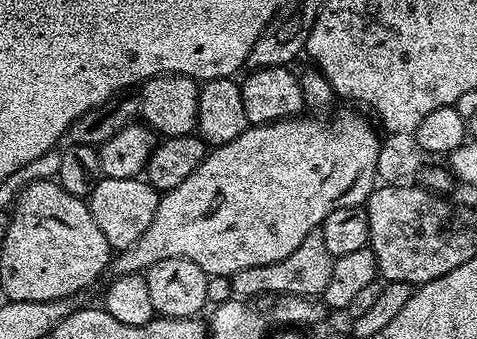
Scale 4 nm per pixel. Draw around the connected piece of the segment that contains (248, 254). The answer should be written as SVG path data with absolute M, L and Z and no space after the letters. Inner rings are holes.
M338 113L324 120L316 115L301 115L253 125L242 131L238 139L215 146L194 175L182 179L178 187L167 190L161 196L150 227L146 227L138 243L119 250L113 256L111 272L116 275L139 273L154 267L154 263L162 259L181 257L190 259L190 263L198 263L198 267L202 267L209 277L231 278L232 274L246 267L273 265L286 259L286 255L290 255L290 251L294 251L308 233L319 230L330 211L338 211L338 207L364 205L378 185L376 168L382 137L367 116Z

